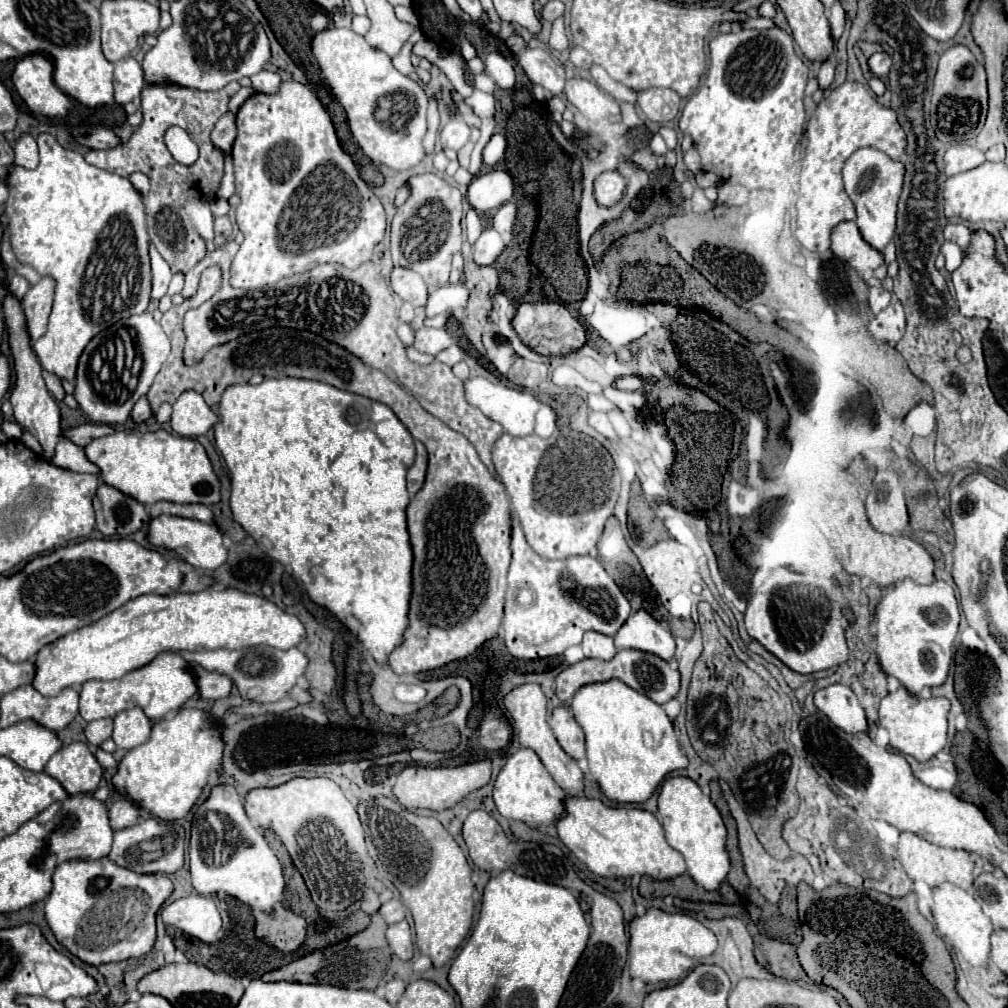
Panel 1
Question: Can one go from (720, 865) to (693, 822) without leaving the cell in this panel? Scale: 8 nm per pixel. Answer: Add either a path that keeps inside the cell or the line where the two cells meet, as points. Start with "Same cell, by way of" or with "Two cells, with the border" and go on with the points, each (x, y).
Same cell, by way of (701, 846)

